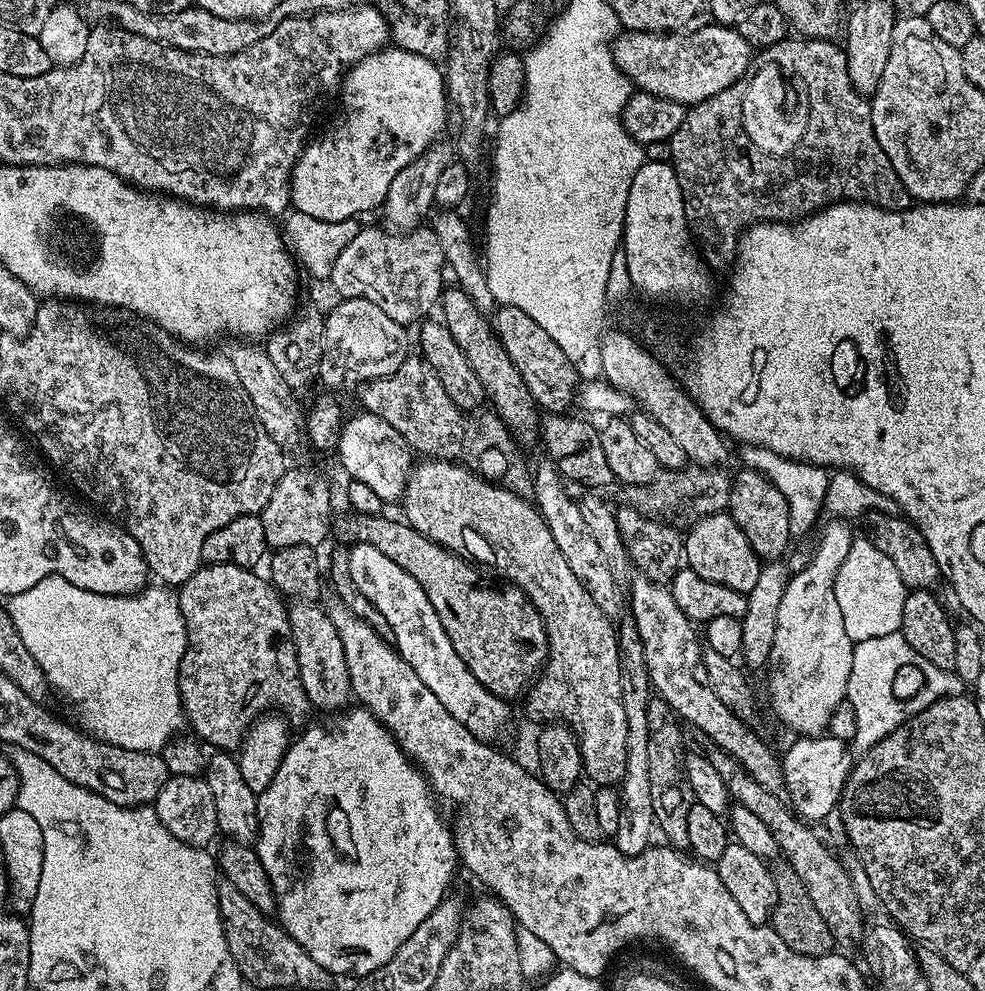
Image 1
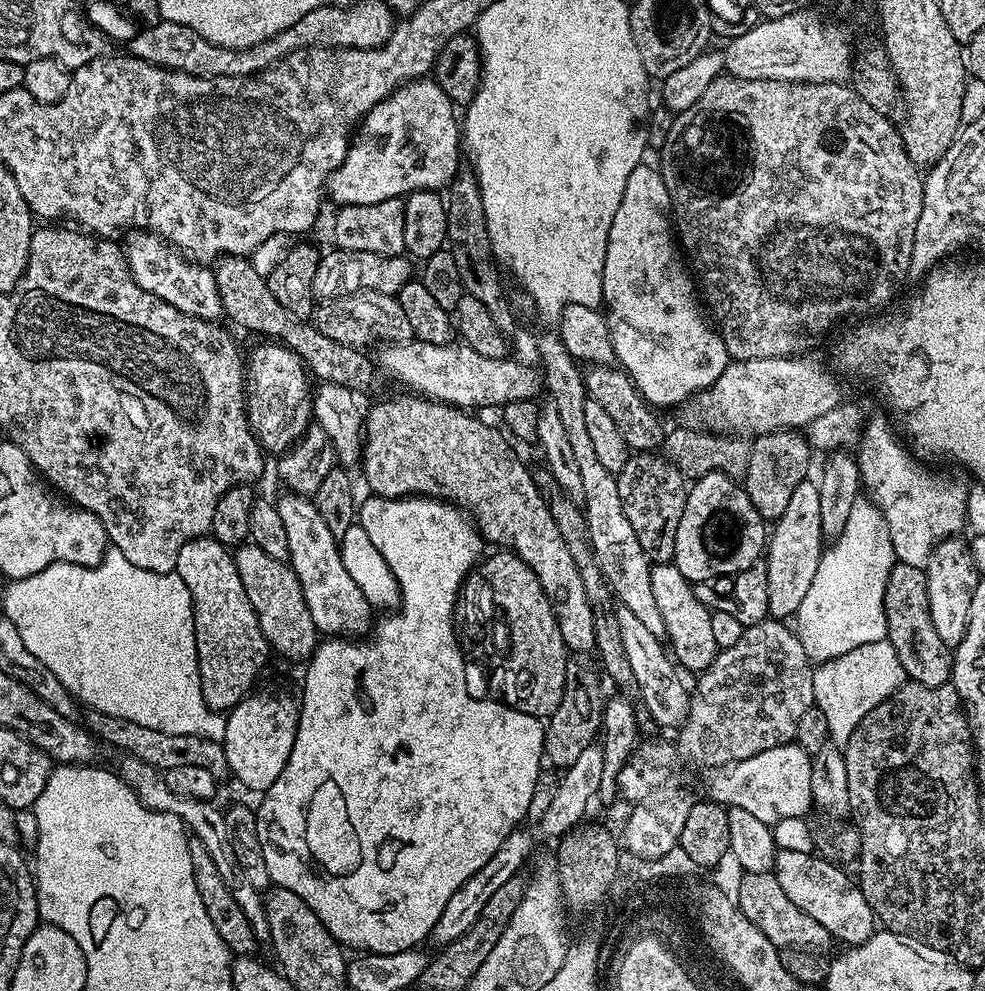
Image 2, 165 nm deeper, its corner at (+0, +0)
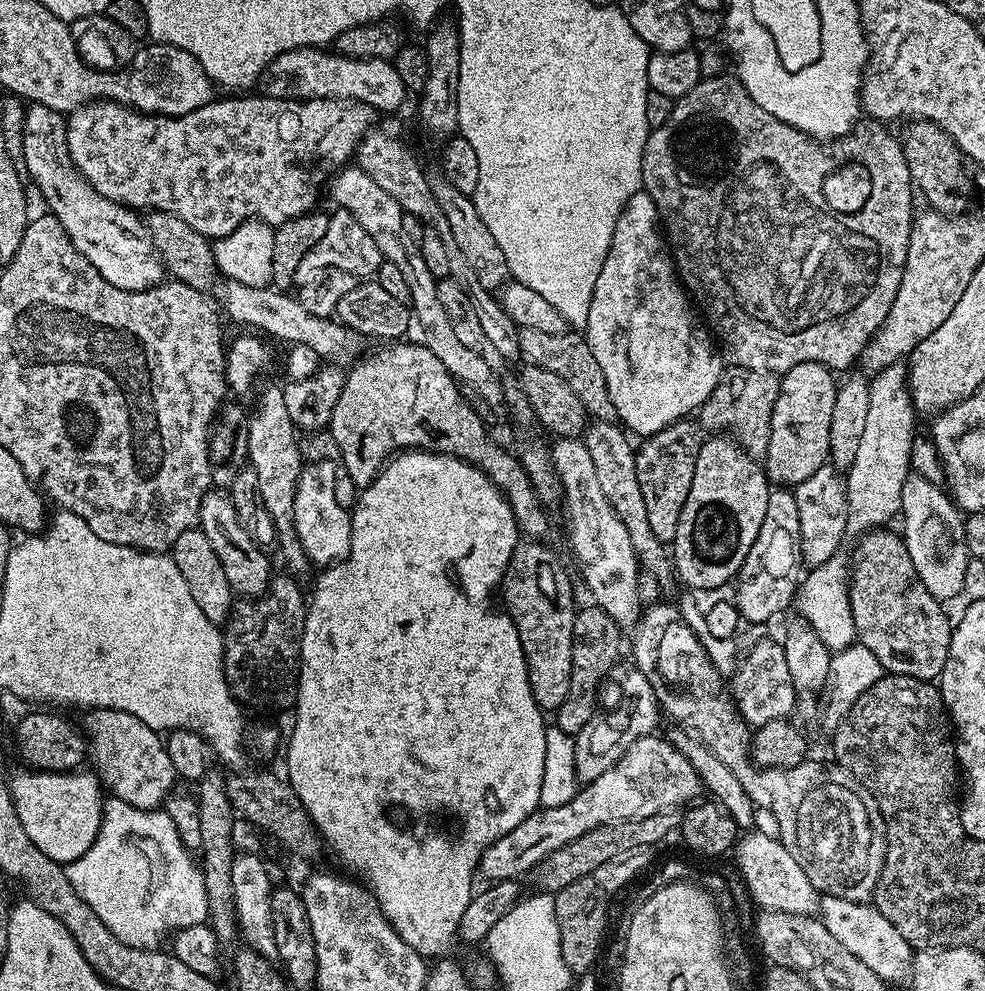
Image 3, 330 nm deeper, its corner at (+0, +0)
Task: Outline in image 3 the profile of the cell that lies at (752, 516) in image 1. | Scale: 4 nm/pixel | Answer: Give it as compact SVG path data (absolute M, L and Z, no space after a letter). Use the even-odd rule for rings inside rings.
M802 362L780 376L778 398L770 418L770 446L762 461L765 476L781 489L795 489L814 470L829 463L830 414L834 414L838 380L823 364Z

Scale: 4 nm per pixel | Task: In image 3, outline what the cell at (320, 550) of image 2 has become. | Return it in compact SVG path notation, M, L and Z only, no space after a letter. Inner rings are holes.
M268 388L260 396L260 405L248 418L248 464L258 474L258 491L262 494L262 502L270 514L276 527L278 553L288 560L287 571L292 574L304 572L310 568L308 555L296 537L296 528L292 524L292 507L294 494L300 481L302 457L298 429L290 422L290 414L286 414L284 389Z

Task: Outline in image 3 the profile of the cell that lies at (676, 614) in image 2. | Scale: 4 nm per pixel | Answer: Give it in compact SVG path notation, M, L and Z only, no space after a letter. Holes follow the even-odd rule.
M597 419L587 425L582 437L582 441L592 456L601 491L610 502L620 522L626 527L632 546L638 555L641 569L652 574L661 589L668 590L672 580L674 584L674 568L665 545L654 538L650 522L647 521L646 504L643 501L637 478L636 450L634 446L632 448L628 439L630 439L629 435L621 425L613 421Z

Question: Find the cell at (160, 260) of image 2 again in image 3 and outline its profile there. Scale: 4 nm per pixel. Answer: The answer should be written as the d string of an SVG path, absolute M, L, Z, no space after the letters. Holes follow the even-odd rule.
M29 103L24 109L23 140L22 168L26 176L28 171L27 179L36 183L37 190L48 203L47 211L62 222L62 230L66 230L70 242L74 242L90 266L94 266L110 286L118 286L118 290L144 292L161 283L166 273L152 244L147 223L141 217L139 220L133 209L98 194L98 190L94 190L94 186L90 186L88 179L74 166L68 149L65 113L50 110L50 106Z

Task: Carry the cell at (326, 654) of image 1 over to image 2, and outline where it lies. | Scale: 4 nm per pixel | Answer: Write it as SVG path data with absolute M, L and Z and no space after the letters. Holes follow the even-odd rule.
M251 542L239 545L235 549L234 559L238 566L238 578L242 578L246 598L250 598L250 606L258 618L258 626L262 626L262 634L269 649L288 660L311 660L322 636L316 631L314 618L310 618L302 586L298 586L298 578L291 564L278 558L270 558L270 554Z

